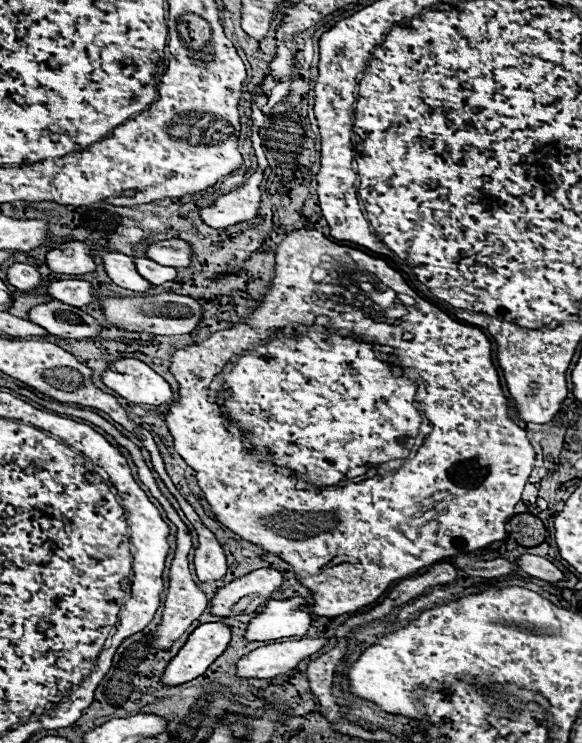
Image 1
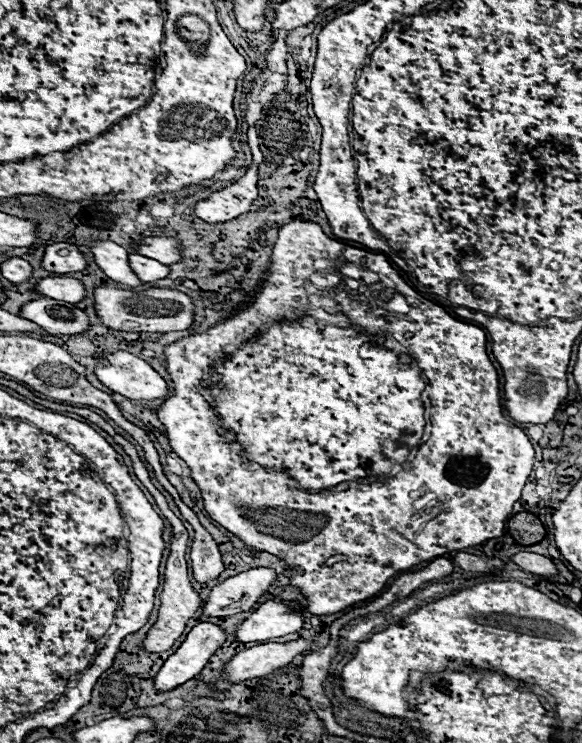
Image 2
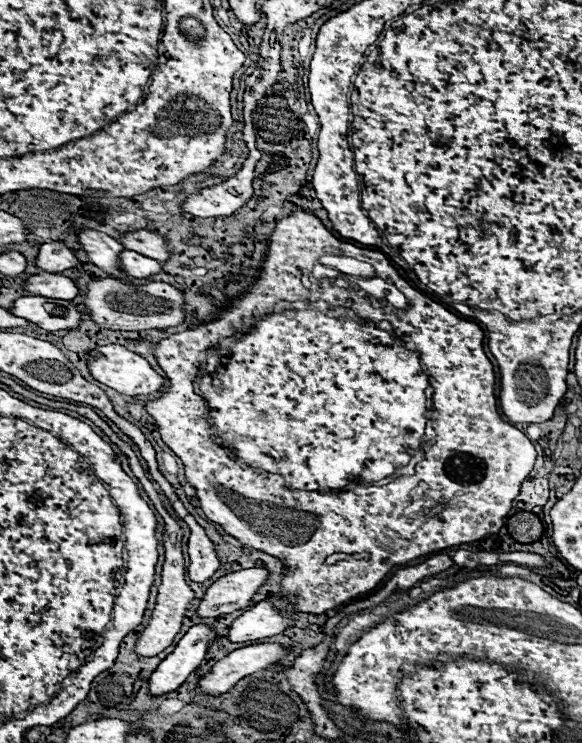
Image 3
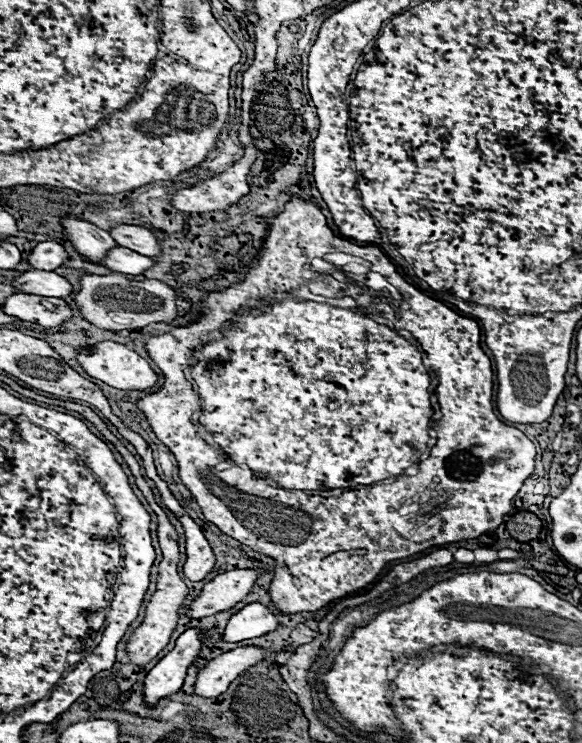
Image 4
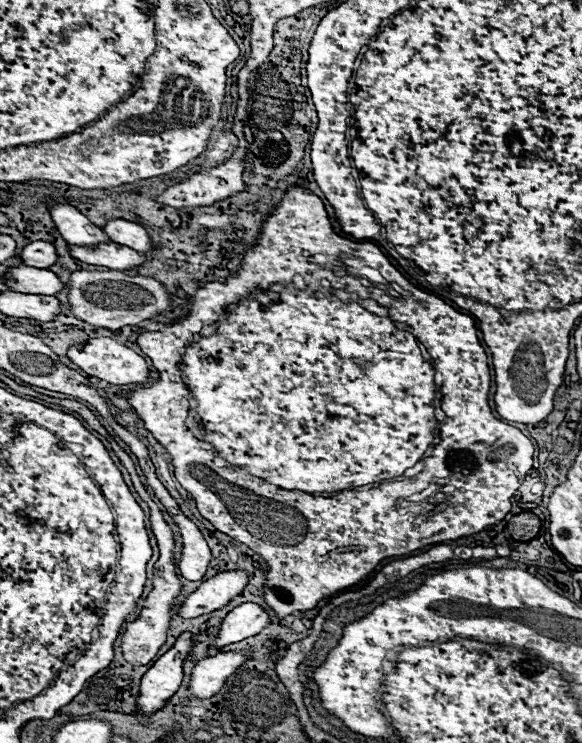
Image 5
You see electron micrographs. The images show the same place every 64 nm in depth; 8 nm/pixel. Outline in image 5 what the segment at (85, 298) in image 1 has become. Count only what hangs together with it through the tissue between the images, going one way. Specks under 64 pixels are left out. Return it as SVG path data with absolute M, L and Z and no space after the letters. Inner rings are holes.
M26 264L10 266L4 284L14 292L46 294L46 296L54 296L54 294L62 292L62 288L64 288L64 284L58 280L58 276L54 272L44 270L44 268L32 268Z

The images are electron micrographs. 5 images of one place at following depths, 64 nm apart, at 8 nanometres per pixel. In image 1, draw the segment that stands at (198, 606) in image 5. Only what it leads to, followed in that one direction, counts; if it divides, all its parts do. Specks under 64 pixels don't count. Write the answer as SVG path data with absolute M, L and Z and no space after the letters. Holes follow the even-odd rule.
M258 568L220 588L210 604L212 616L252 614L270 600L270 594L282 586L282 574L274 568Z

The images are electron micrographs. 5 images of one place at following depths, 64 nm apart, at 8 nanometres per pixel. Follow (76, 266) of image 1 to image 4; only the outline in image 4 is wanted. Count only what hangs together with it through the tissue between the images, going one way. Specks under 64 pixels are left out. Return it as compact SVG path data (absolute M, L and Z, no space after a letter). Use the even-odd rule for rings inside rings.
M38 242L26 260L38 270L56 270L64 260L68 260L68 254L58 242Z

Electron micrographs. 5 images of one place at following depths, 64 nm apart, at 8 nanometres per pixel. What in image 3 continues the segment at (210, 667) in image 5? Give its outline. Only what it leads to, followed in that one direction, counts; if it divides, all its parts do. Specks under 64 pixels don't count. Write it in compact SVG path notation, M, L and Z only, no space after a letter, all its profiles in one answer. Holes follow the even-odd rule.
M252 644L228 652L220 658L212 670L200 678L200 690L208 696L218 696L228 692L240 678L250 676L276 664L288 654L280 644Z

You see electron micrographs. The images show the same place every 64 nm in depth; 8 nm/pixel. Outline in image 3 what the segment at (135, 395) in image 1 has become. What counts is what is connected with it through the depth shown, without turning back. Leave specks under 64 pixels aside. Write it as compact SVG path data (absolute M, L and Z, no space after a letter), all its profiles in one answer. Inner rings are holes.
M120 344L98 346L98 356L88 356L88 368L98 382L128 396L156 394L164 384L142 356Z

